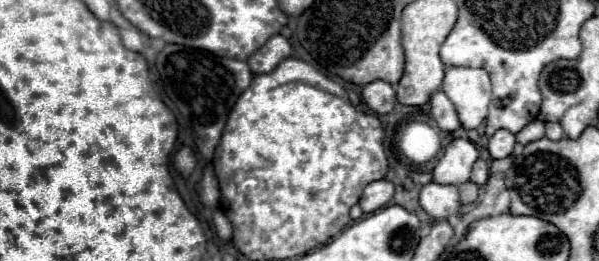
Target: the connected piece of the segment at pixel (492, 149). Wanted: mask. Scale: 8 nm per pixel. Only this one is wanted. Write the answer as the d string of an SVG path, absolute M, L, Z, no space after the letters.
M499 129L489 139L487 151L491 153L493 159L503 159L503 157L509 157L511 155L513 147L515 147L515 135L511 131L507 131L507 129Z

